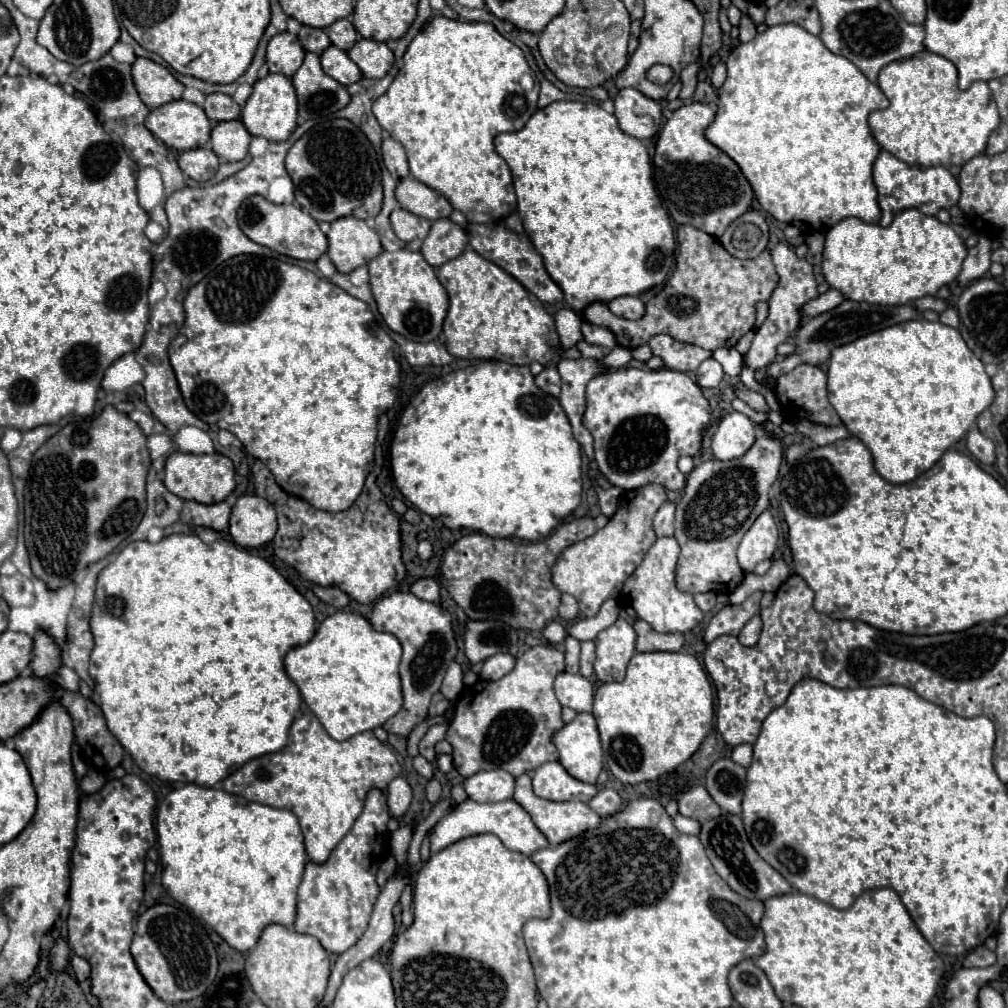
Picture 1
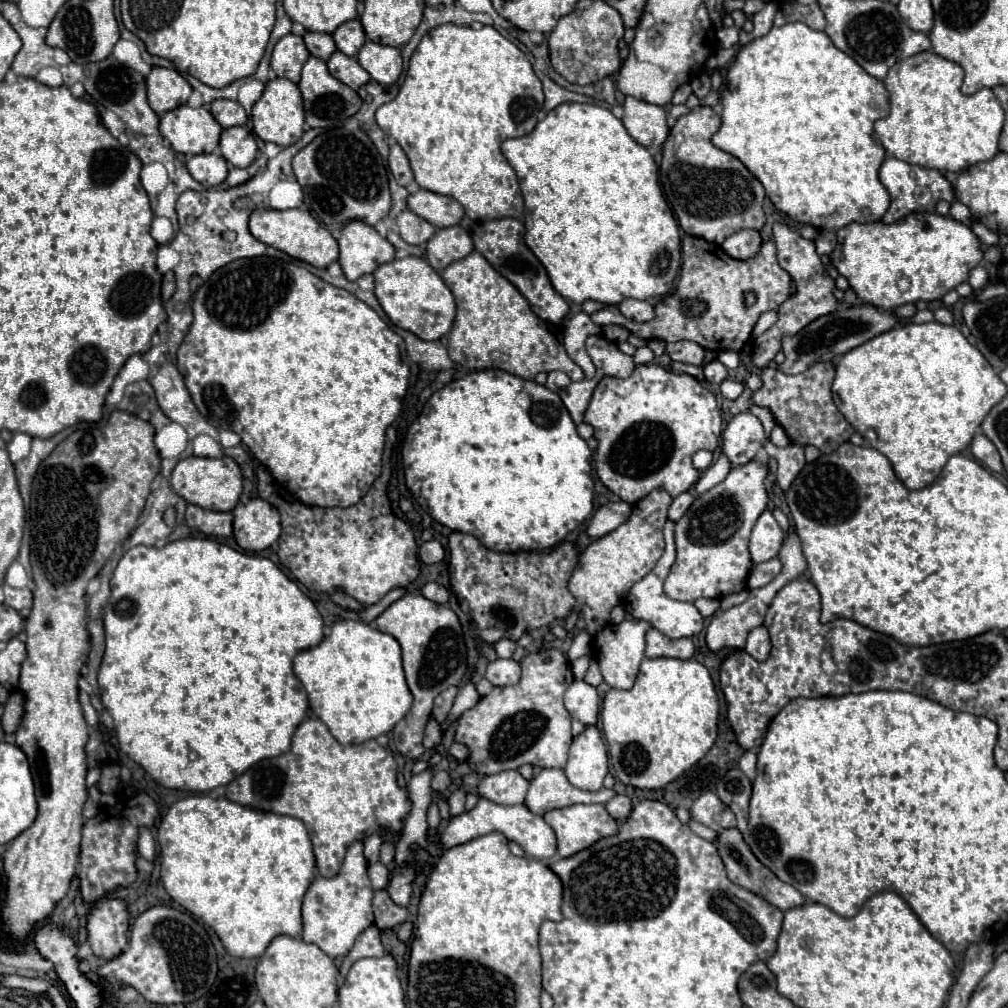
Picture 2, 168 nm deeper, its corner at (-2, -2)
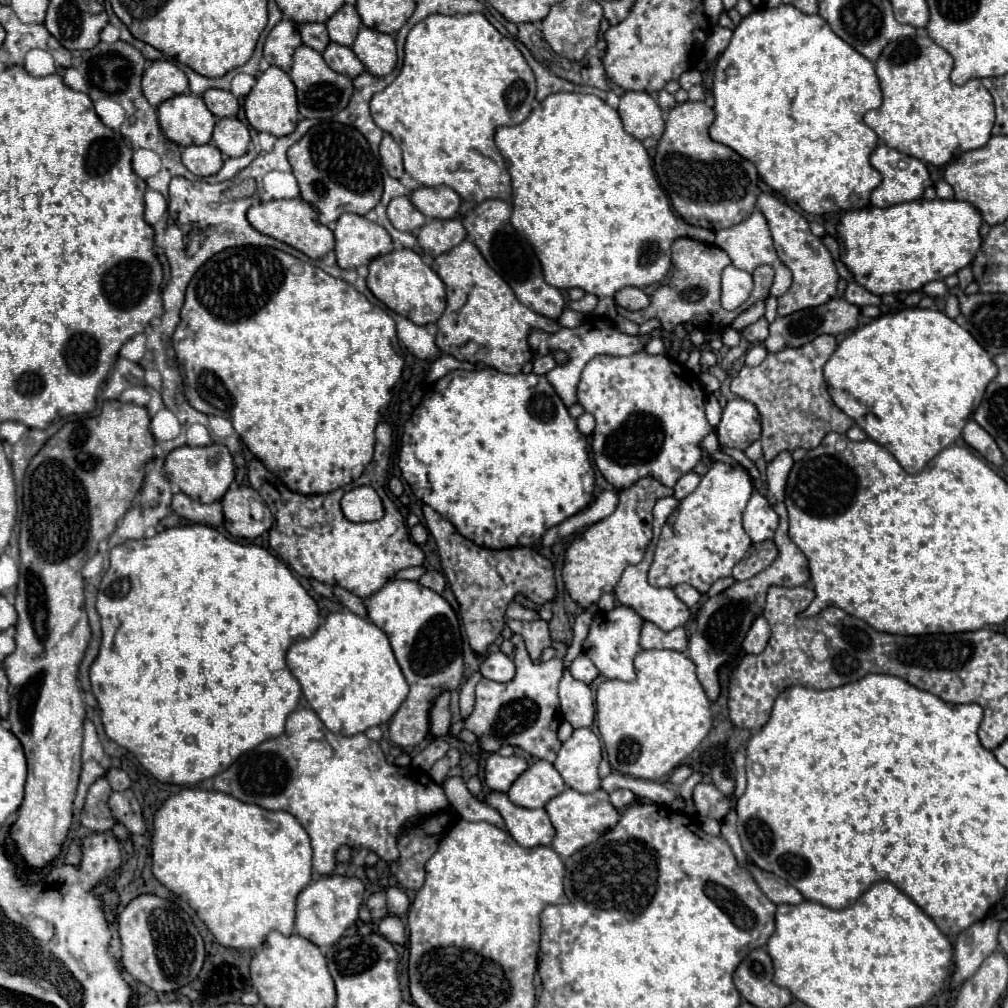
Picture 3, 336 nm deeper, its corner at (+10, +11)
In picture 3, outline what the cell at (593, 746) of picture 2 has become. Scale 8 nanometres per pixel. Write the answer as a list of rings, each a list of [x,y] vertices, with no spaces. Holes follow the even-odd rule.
[[[576,728],[574,734],[562,744],[554,760],[554,768],[570,788],[588,794],[600,788],[600,760],[602,748],[598,736],[590,728]]]

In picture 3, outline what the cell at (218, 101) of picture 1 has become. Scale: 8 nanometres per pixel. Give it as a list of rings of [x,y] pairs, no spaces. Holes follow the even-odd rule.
[[[210,88],[204,92],[204,102],[206,102],[206,108],[218,116],[218,118],[226,118],[226,116],[236,116],[238,112],[238,100],[232,92],[228,90],[216,90],[216,88]]]

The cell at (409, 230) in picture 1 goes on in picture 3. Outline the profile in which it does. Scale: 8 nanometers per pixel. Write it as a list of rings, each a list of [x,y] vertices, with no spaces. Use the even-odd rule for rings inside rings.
[[[408,196],[394,198],[388,204],[386,214],[388,214],[388,220],[392,222],[392,226],[396,230],[402,230],[402,232],[412,232],[412,230],[420,228],[426,222],[426,216],[412,206]]]

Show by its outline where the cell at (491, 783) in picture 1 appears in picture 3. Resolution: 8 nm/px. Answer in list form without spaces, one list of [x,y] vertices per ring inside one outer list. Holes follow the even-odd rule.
[[[490,754],[486,764],[484,764],[484,782],[498,792],[508,792],[512,782],[528,768],[528,764],[518,758],[510,756],[504,758],[500,754]]]

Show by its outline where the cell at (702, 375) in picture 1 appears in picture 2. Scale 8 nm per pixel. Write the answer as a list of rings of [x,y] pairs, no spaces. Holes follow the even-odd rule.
[[[712,361],[710,365],[704,367],[704,377],[710,383],[722,383],[726,379],[726,375],[728,375],[728,369],[720,361]]]

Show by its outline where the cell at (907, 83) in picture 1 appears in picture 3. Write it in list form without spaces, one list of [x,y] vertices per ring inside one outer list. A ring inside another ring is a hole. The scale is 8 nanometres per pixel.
[[[914,36],[890,42],[882,50],[882,56],[876,60],[876,76],[880,80],[884,102],[880,108],[866,112],[864,122],[878,134],[878,138],[888,148],[896,148],[902,154],[914,156],[934,166],[948,164],[960,152],[982,148],[990,140],[990,132],[994,126],[994,100],[978,78],[972,78],[962,86],[952,84],[950,70],[952,56],[944,48],[934,44],[928,36]]]

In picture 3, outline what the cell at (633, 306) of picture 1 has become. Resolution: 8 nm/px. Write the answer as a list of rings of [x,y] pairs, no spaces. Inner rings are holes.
[[[622,288],[614,294],[614,300],[626,310],[642,310],[650,304],[650,298],[640,288]]]

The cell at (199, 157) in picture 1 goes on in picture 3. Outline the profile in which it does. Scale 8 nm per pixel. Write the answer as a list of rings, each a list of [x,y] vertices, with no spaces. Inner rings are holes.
[[[192,144],[184,148],[182,162],[196,176],[212,176],[222,168],[224,158],[222,152],[214,148],[214,144],[202,144],[202,146]]]

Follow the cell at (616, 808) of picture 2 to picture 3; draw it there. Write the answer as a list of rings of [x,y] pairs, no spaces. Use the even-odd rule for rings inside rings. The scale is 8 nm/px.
[[[614,790],[614,792],[610,792],[610,804],[618,810],[618,812],[622,812],[626,806],[630,806],[632,802],[636,802],[638,798],[630,792],[630,790]]]

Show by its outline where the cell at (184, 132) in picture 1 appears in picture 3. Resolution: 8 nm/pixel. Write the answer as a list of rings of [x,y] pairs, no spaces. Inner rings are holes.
[[[178,94],[158,106],[162,132],[180,146],[208,144],[216,118],[196,94]]]

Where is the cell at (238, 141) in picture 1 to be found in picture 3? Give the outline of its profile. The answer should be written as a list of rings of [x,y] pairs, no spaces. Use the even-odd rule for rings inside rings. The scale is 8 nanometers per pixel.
[[[220,118],[216,122],[212,140],[224,156],[242,156],[248,150],[250,132],[238,118]]]

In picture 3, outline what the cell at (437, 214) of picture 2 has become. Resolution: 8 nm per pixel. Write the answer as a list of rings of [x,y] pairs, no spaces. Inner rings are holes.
[[[448,186],[436,188],[418,188],[410,194],[410,202],[426,216],[426,218],[456,218],[460,208],[460,196]]]

